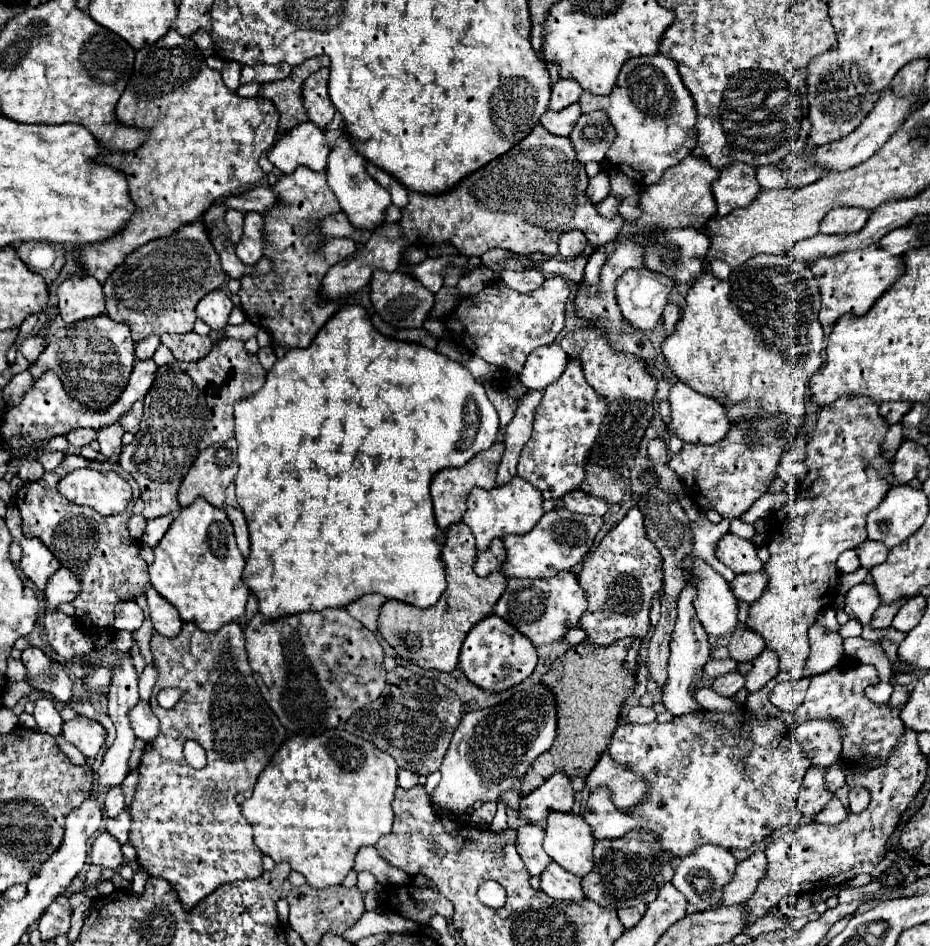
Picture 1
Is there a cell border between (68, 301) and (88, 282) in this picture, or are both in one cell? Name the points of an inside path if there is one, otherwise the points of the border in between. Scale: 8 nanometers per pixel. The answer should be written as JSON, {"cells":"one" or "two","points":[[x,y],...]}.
{"cells":"one","points":[[75,292]]}

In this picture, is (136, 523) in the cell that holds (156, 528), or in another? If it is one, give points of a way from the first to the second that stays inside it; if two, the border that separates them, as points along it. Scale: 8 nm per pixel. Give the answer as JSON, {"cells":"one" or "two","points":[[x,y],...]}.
{"cells":"two","points":[[142,541],[143,534],[146,530],[147,519]]}

